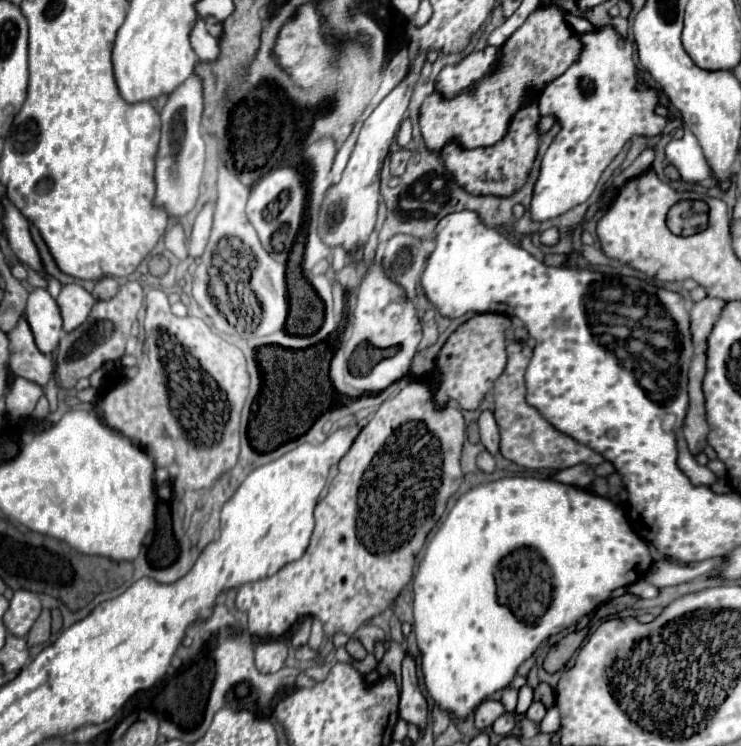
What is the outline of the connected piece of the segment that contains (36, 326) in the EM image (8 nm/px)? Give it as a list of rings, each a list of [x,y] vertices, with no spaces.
[[[35,288],[29,294],[25,316],[27,322],[31,324],[37,348],[43,354],[51,354],[59,344],[63,328],[61,328],[59,306],[45,288]]]

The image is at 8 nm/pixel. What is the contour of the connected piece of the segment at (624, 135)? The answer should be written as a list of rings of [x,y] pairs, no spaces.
[[[611,26],[599,28],[593,34],[581,34],[581,40],[585,50],[581,52],[579,60],[563,76],[553,80],[539,96],[539,114],[555,116],[561,124],[561,132],[541,160],[541,172],[535,182],[529,206],[529,216],[535,222],[553,220],[573,206],[585,202],[593,194],[603,170],[633,136],[659,136],[667,124],[667,118],[655,114],[659,92],[649,88],[637,88],[637,68],[633,62],[633,44],[629,40],[621,38]]]

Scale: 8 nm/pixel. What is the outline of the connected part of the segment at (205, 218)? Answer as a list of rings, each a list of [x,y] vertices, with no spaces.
[[[207,204],[195,224],[193,224],[193,234],[191,234],[191,240],[189,240],[189,256],[191,258],[199,258],[207,246],[207,240],[209,240],[209,230],[211,230],[211,222],[213,222],[213,210],[211,210],[211,204]]]

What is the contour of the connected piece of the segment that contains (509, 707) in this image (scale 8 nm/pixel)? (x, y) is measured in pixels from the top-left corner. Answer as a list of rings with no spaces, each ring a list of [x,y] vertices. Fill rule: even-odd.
[[[505,688],[501,692],[501,704],[505,706],[507,712],[513,712],[517,706],[517,690],[515,688]]]

